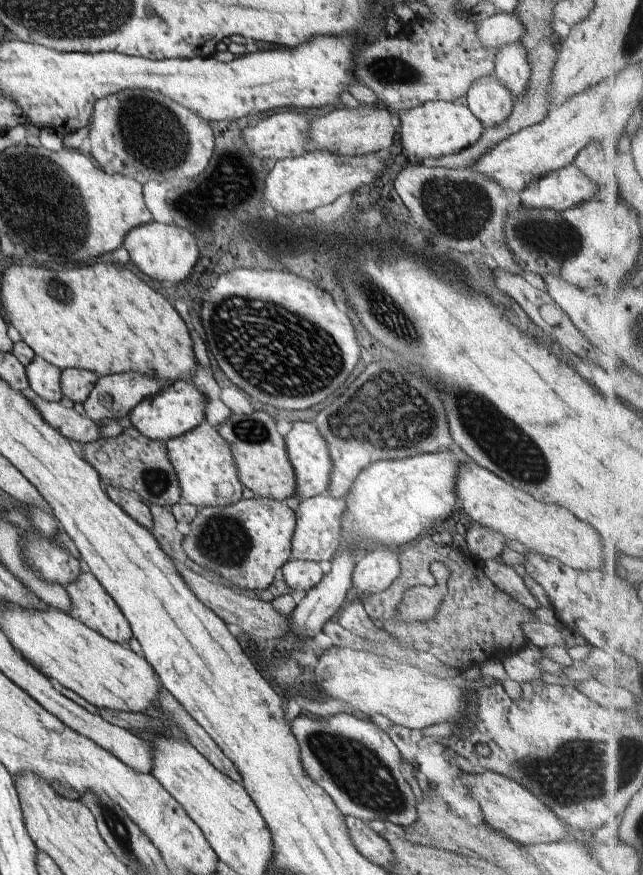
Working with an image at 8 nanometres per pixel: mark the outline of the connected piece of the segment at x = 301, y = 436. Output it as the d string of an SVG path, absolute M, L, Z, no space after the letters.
M295 422L290 432L284 437L284 440L288 458L292 463L296 479L294 496L297 495L298 498L302 500L326 492L329 485L333 462L329 455L327 442L323 435L318 432L318 428L316 428L314 424Z

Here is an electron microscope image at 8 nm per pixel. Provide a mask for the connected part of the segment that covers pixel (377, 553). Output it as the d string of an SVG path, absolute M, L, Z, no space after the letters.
M369 548L361 553L353 570L353 593L358 598L386 590L401 574L400 550Z

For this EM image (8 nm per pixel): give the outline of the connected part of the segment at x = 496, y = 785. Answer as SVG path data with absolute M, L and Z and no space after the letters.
M478 769L463 776L468 792L480 805L485 823L519 846L546 844L564 840L566 828L547 805L520 783L495 773Z

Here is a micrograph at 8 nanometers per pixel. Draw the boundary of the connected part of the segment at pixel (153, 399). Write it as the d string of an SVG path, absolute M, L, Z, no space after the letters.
M178 380L150 397L146 397L130 412L131 423L136 430L153 441L167 441L191 431L205 421L206 399L192 382Z

